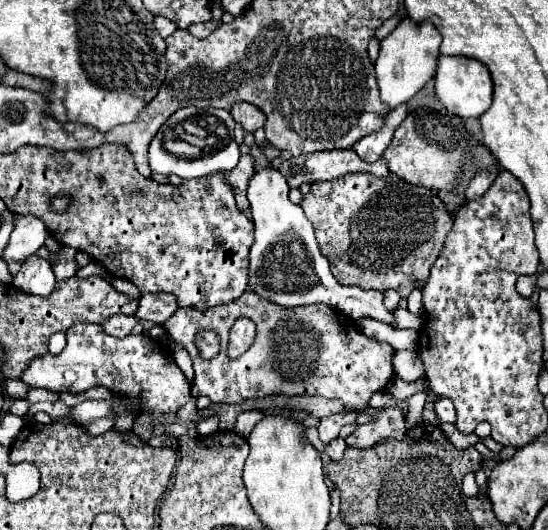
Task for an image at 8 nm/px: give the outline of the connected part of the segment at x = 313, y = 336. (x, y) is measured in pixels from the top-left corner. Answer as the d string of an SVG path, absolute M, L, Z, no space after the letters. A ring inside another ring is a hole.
M247 290L239 300L207 310L197 310L197 308L179 308L165 324L163 328L167 334L181 344L195 368L195 380L191 394L195 398L199 396L209 396L211 402L227 402L227 404L237 404L249 398L263 398L269 394L287 394L287 396L323 396L323 398L339 398L347 408L351 410L363 410L369 404L371 394L377 390L385 388L393 376L393 354L395 350L387 342L377 342L359 332L359 326L355 320L347 320L347 316L339 316L335 308L327 308L327 304L311 304L311 306L297 306L297 308L283 308L279 304L273 304L253 290ZM237 318L249 318L255 328L257 328L257 338L253 346L237 356L237 358L227 358L227 340L229 340L229 328L235 324ZM201 328L211 328L219 332L221 336L221 352L213 360L203 360L199 356L199 350L195 348L193 340L195 334Z

